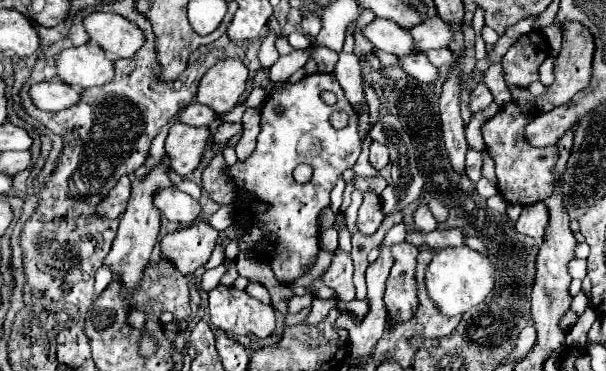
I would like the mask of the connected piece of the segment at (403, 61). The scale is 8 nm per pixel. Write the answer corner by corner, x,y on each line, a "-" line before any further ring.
413,52
413,54
407,54
407,56
401,56
399,58
399,64
401,64
401,70
407,74
407,76
411,76
411,78
415,78
415,80
421,80
421,82
431,82
431,80
435,80
435,76
437,76
437,68
427,60
427,56
425,54
417,54
417,52

